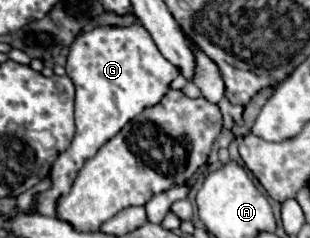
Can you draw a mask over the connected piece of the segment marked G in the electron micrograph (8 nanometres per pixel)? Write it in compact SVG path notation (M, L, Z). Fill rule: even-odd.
M134 23L128 27L96 27L88 33L78 35L70 45L66 75L76 87L76 135L72 139L72 145L52 163L52 187L34 197L38 207L30 209L30 213L56 215L58 199L70 191L84 161L94 157L96 151L142 109L156 105L168 91L170 81L180 73L176 73L176 69L168 65L156 45L152 45L152 37L148 37L148 31L140 23Z

